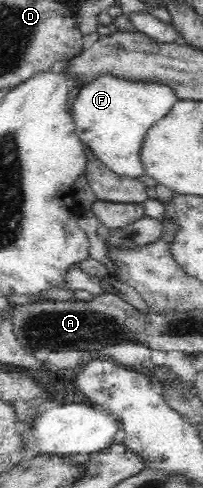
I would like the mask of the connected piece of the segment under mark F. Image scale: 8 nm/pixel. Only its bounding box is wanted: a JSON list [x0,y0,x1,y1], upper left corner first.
[71,73,178,179]

